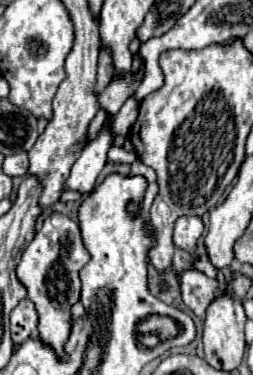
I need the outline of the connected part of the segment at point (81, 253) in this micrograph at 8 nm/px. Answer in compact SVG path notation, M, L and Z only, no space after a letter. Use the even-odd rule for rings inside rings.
M52 213L46 217L36 231L36 237L22 253L16 267L16 277L26 287L26 297L34 303L38 311L38 331L36 339L48 343L64 359L64 343L72 331L72 305L80 301L80 269L88 263L88 251L80 239L80 227L66 215Z

